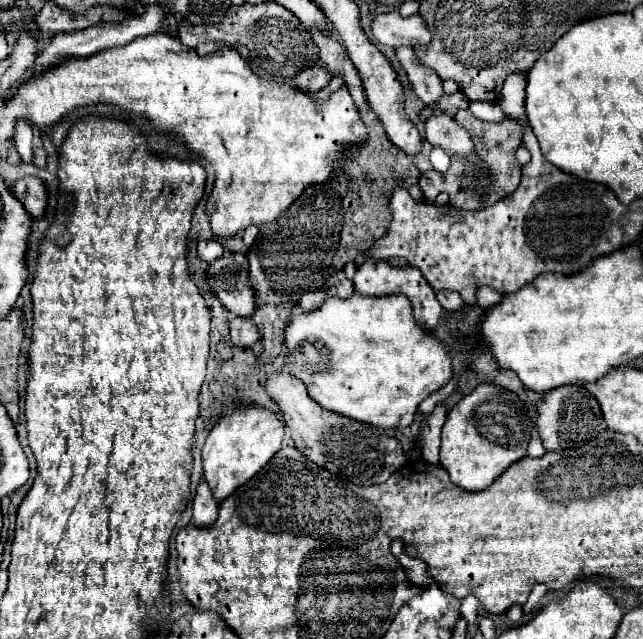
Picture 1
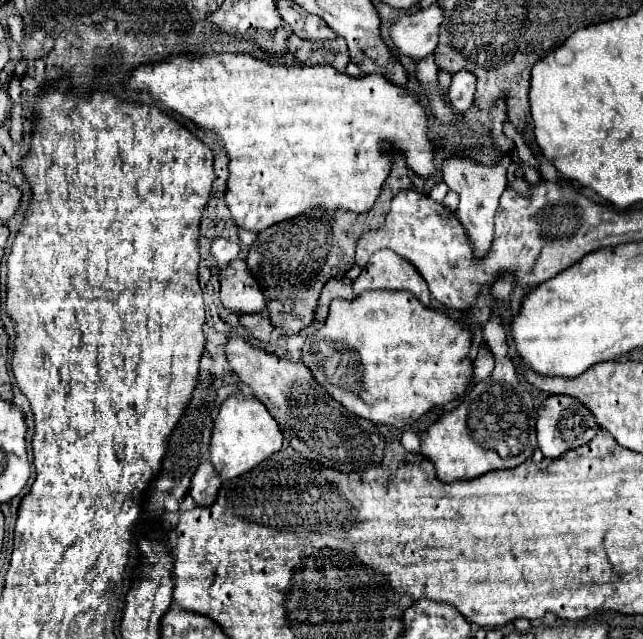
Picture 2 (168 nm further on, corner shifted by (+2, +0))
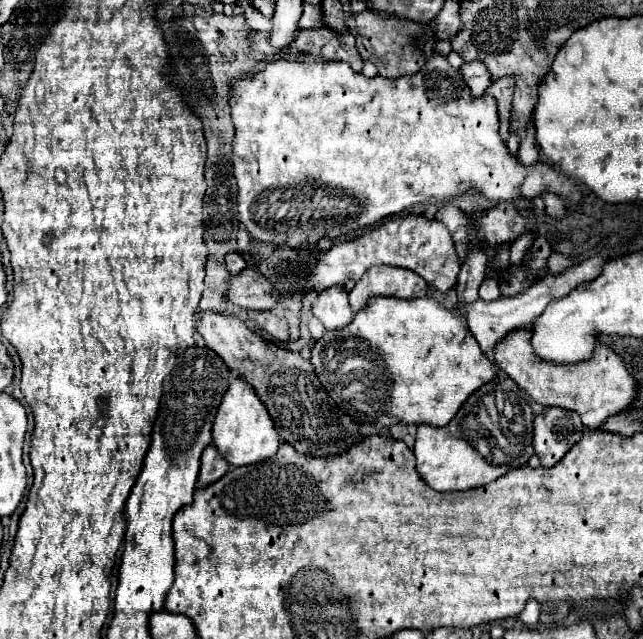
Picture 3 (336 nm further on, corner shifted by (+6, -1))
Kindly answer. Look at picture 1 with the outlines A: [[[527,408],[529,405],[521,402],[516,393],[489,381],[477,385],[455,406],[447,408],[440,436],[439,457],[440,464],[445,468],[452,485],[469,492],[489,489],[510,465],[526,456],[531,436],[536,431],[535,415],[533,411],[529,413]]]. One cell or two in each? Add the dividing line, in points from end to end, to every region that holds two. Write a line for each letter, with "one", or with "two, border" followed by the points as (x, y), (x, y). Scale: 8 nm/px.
A: one

